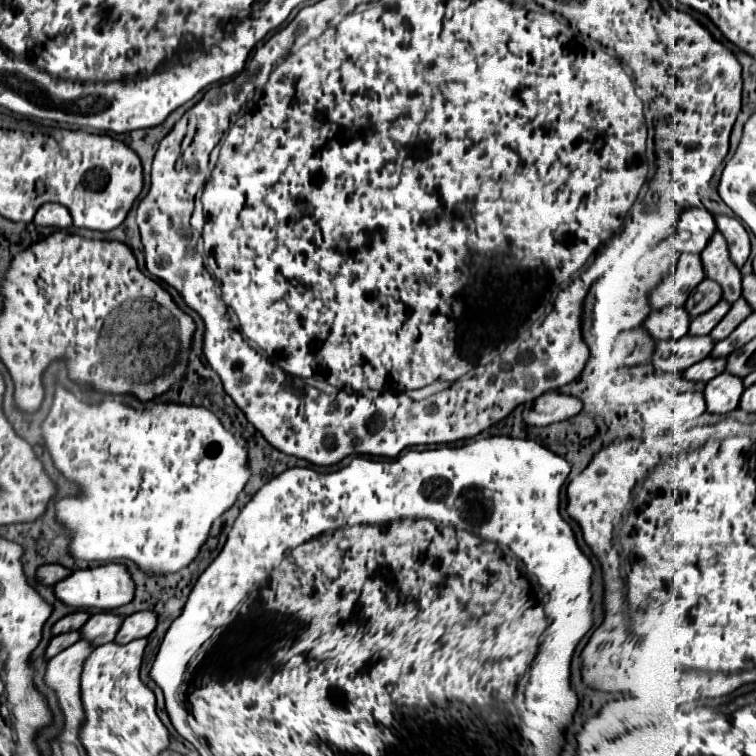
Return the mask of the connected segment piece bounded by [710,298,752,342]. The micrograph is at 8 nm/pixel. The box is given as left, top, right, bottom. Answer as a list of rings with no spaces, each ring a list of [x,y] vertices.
[[[738,298],[738,300],[732,304],[730,312],[718,322],[718,326],[714,326],[714,330],[710,332],[710,338],[712,338],[714,342],[724,340],[724,338],[726,338],[750,312],[752,312],[752,310],[748,308],[746,300],[744,300],[744,298]]]

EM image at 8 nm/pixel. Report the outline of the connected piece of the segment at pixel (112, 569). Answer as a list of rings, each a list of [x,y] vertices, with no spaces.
[[[102,564],[96,568],[76,570],[54,586],[56,598],[70,608],[98,608],[98,610],[114,610],[128,604],[134,598],[134,584],[124,564]]]

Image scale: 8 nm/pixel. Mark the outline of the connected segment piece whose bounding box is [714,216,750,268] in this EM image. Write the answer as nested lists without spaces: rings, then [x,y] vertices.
[[[716,216],[716,228],[722,232],[722,236],[728,242],[728,250],[730,250],[730,260],[742,268],[742,264],[748,260],[750,256],[750,240],[748,240],[748,232],[744,230],[744,226],[740,224],[740,220],[736,218],[728,218],[728,216]]]

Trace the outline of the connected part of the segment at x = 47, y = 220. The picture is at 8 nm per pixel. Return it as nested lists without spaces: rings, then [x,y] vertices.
[[[44,204],[44,208],[34,216],[34,224],[66,230],[72,226],[72,216],[68,216],[68,210],[62,204]]]

